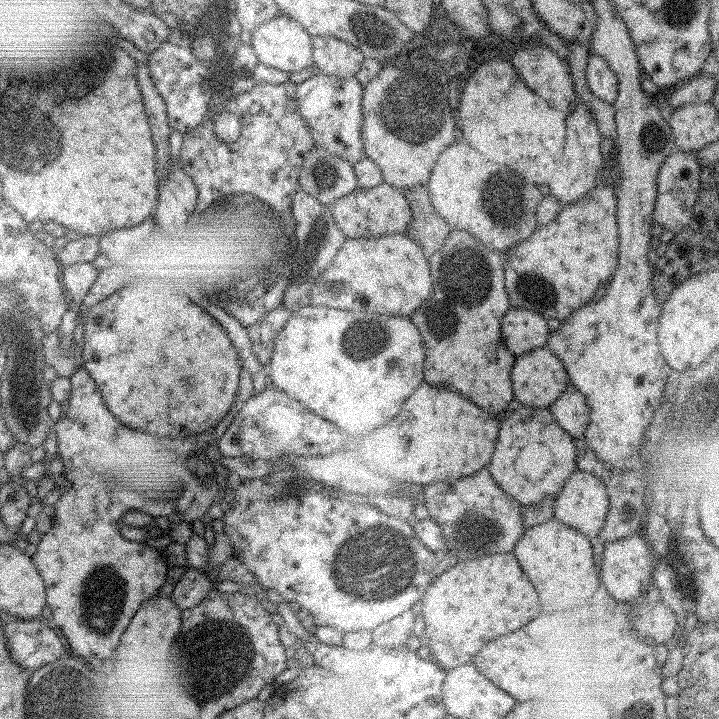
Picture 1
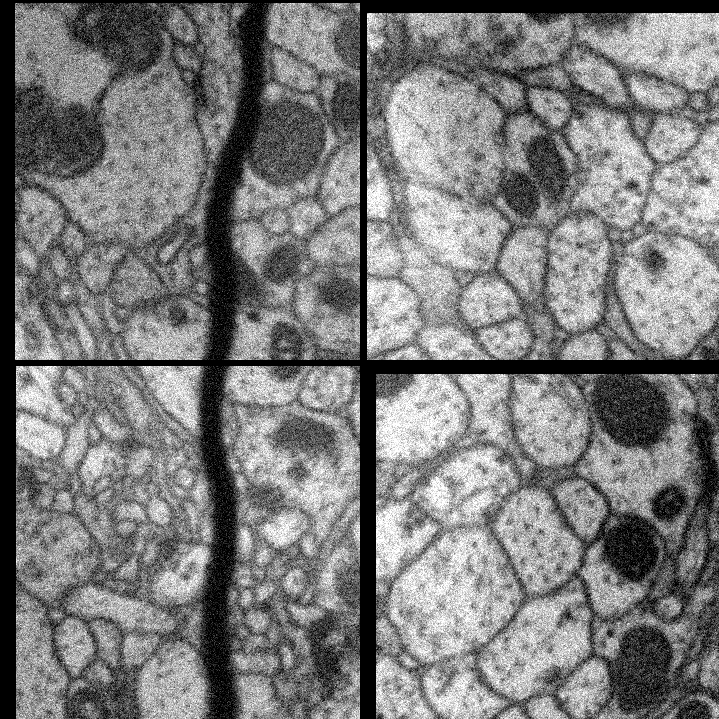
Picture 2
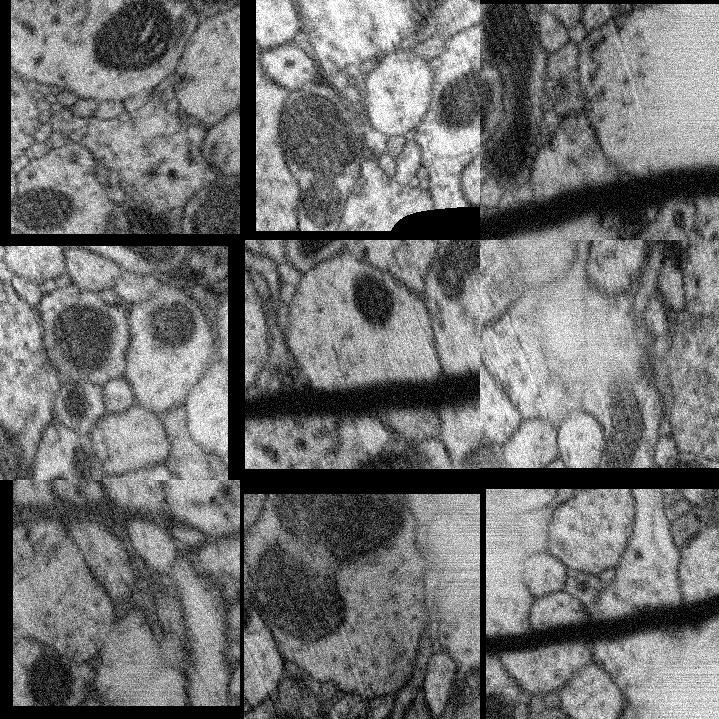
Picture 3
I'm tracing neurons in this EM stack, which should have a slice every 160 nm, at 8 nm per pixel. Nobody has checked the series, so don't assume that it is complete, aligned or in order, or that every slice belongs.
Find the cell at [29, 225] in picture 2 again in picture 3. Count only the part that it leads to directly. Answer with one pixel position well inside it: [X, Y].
[350, 712]

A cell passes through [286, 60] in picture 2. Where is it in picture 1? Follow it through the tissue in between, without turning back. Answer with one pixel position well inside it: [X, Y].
[333, 58]

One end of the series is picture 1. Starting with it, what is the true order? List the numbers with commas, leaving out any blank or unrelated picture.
1, 3, 2

